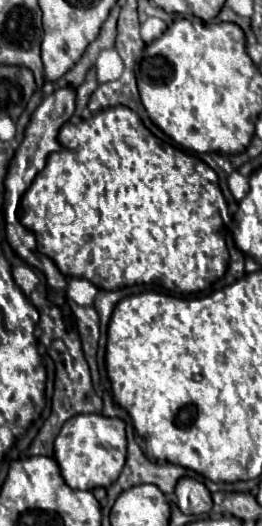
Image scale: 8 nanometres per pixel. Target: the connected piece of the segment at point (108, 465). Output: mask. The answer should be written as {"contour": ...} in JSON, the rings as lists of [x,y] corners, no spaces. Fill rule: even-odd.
{"contour":[[[76,415],[64,423],[54,441],[54,459],[60,467],[64,481],[82,491],[92,491],[96,487],[110,487],[126,461],[126,433],[120,419],[110,419],[104,415]]]}

